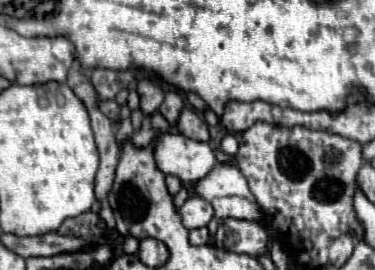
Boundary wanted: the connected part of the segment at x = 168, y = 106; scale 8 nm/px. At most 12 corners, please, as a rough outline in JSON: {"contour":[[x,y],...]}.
{"contour":[[173,91],[165,95],[159,111],[177,125],[183,99]]}

